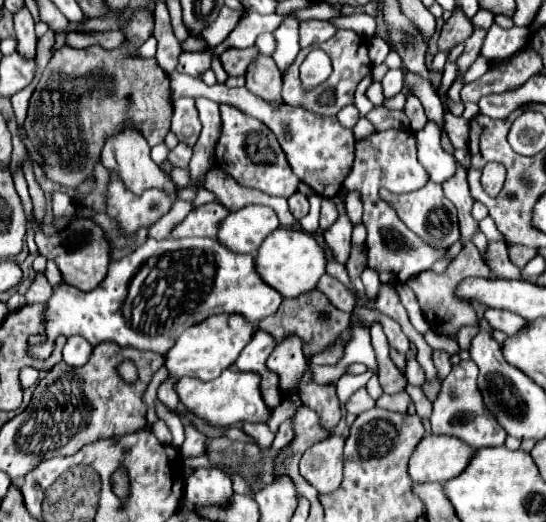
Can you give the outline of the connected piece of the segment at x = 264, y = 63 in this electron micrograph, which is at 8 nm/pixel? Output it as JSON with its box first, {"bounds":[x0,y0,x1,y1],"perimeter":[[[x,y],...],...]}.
{"bounds":[246,55,282,101],"perimeter":[[[256,55],[256,63],[246,71],[246,89],[266,101],[282,101],[282,75],[272,57]]]}

